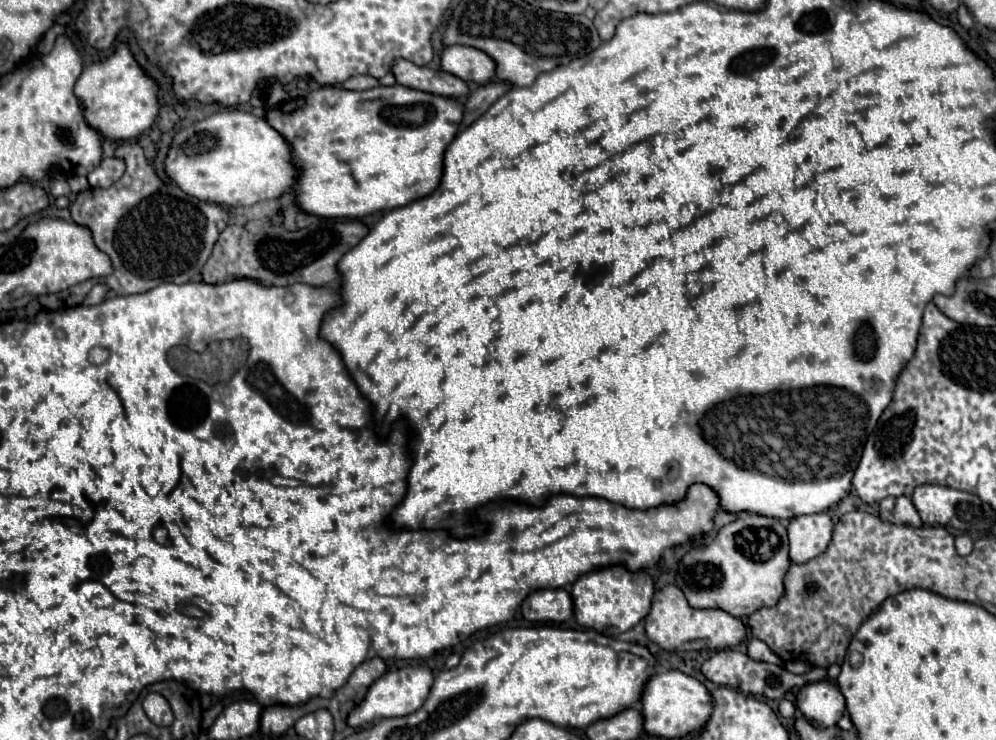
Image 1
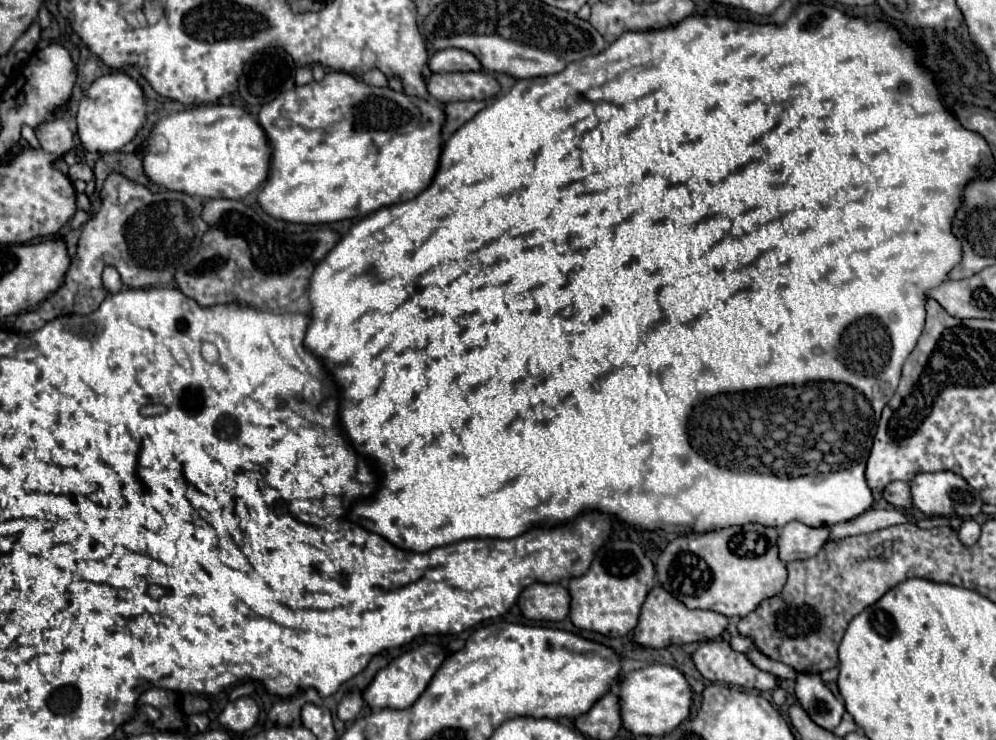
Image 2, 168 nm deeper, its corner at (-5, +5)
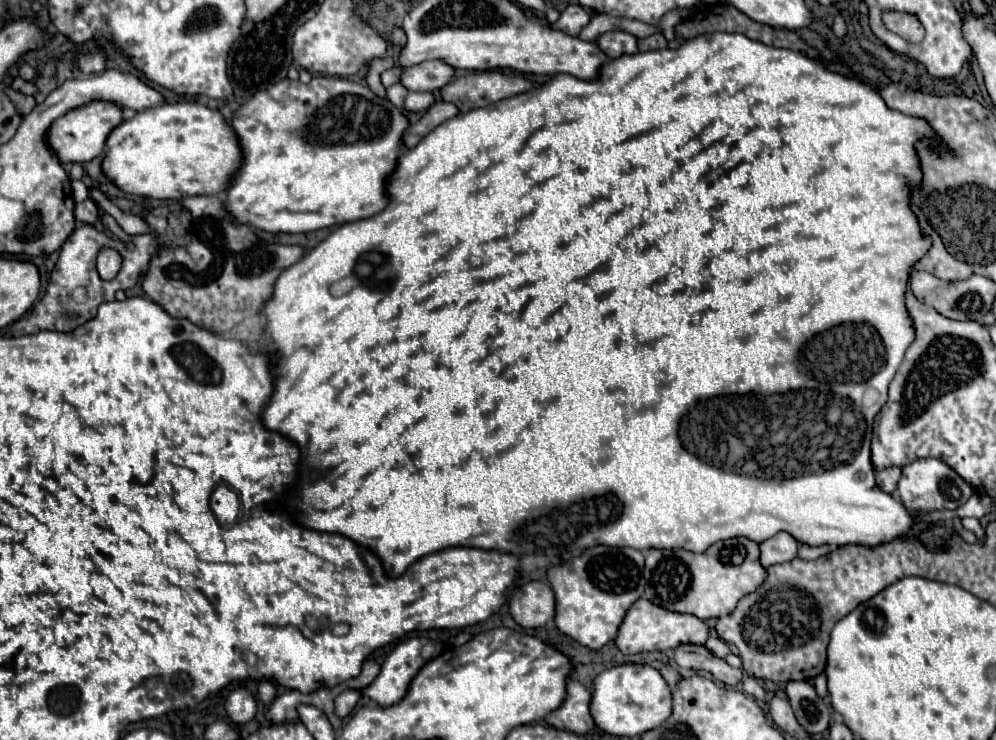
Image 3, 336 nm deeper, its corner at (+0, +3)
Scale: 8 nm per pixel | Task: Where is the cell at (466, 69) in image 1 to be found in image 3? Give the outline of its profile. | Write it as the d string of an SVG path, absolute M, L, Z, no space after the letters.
M424 61L414 67L404 67L400 83L408 91L438 91L454 77L454 69L442 61Z

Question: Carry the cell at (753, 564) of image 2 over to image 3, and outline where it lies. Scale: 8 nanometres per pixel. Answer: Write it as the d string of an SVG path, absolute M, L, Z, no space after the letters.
M746 537L718 541L704 553L684 549L650 549L644 565L644 597L668 611L690 613L702 621L724 617L736 607L742 595L756 591L766 579L766 569L760 565L758 555L758 543Z

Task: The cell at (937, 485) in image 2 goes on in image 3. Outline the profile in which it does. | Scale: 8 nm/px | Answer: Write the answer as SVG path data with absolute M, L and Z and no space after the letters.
M916 459L910 465L902 467L902 477L898 481L898 495L908 509L922 511L942 511L942 509L958 509L964 505L974 489L944 461L940 459Z

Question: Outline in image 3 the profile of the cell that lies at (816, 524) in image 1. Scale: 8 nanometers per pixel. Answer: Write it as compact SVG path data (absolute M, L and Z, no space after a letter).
M778 533L760 543L760 563L764 567L792 561L798 553L798 541L790 533Z

